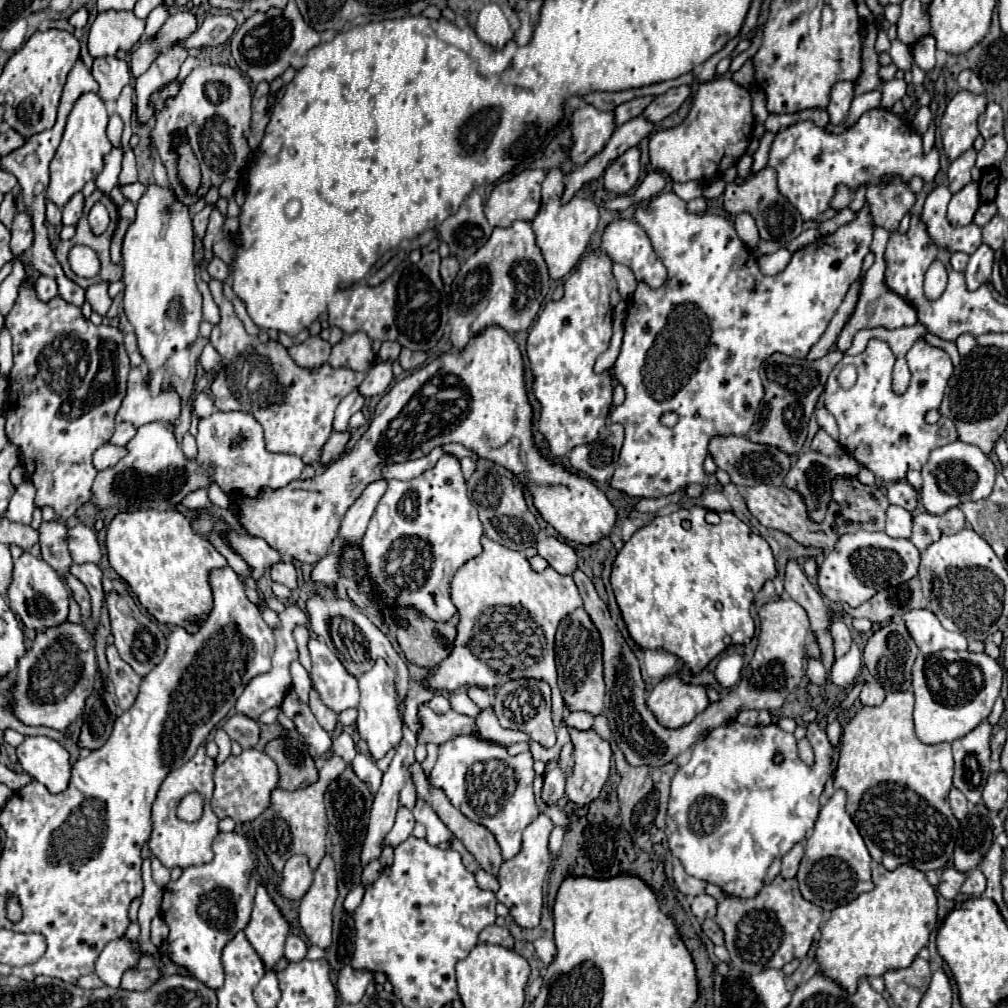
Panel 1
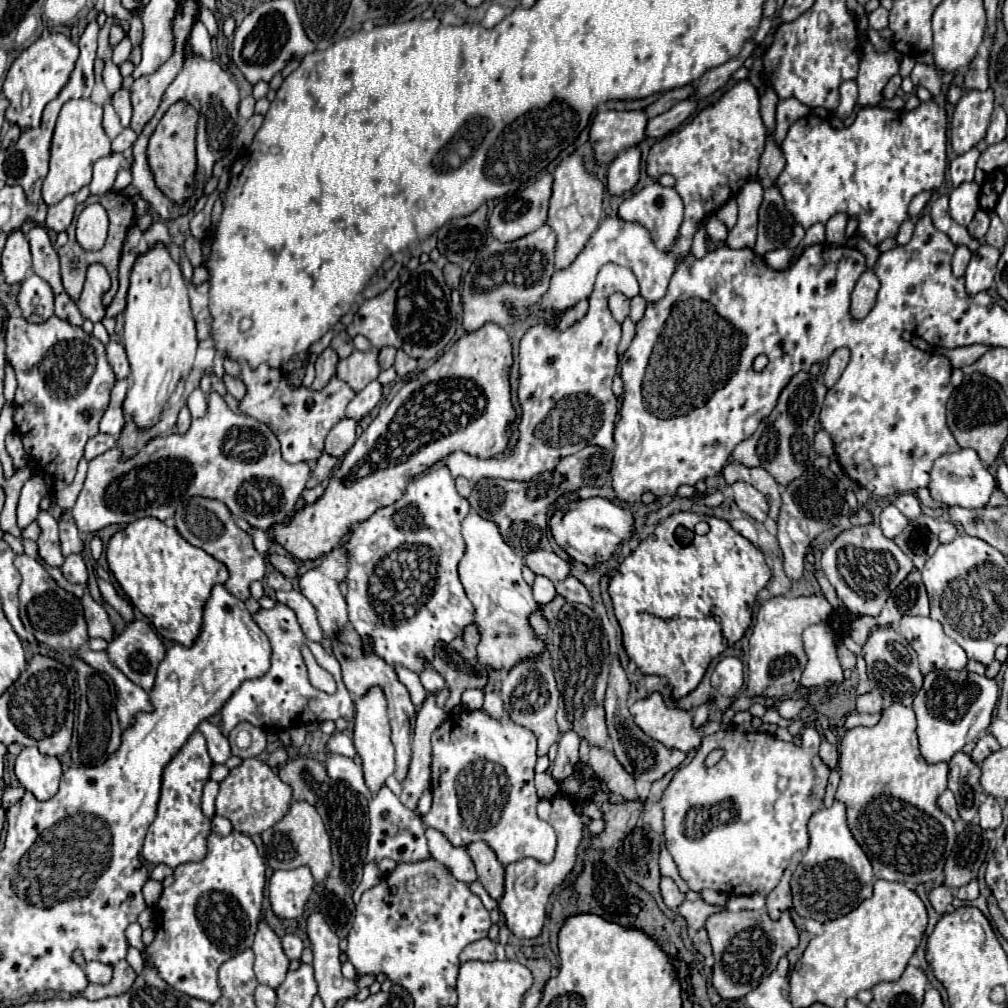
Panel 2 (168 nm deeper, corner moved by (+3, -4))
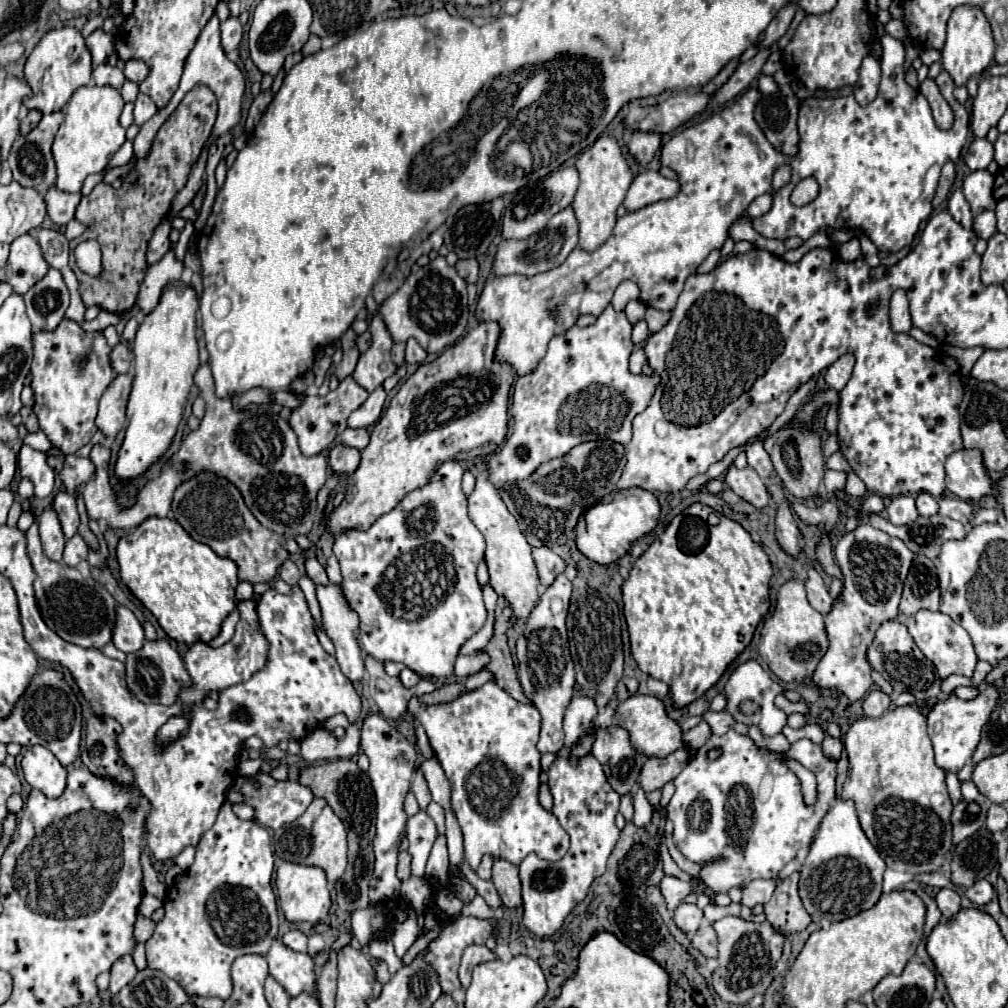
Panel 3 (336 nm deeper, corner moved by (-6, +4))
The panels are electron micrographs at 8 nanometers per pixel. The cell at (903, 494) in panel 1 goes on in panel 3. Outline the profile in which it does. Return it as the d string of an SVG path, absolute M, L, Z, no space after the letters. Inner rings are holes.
M921 492L915 500L917 500L917 510L921 516L935 516L939 512L939 504L931 494Z

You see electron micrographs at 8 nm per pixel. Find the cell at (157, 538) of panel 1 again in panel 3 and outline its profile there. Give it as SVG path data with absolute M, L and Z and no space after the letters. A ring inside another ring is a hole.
M149 518L139 524L135 532L123 536L117 546L117 560L123 584L157 618L165 634L177 642L193 646L195 642L213 640L219 634L223 620L235 610L235 588L239 584L237 564L229 558L217 556L209 546L189 538L189 534L185 534L185 530L171 518Z

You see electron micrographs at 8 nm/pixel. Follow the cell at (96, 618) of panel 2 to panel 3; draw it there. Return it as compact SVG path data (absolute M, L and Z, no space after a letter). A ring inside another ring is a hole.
M125 606L117 608L117 626L113 630L113 644L125 654L137 652L145 644L145 634L139 620Z

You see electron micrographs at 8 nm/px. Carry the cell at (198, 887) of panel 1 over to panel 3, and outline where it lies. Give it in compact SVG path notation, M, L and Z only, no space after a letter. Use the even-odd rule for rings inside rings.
M225 802L225 806L219 810L215 826L207 830L195 846L193 866L167 890L163 904L165 918L155 924L151 938L145 942L149 968L161 970L169 978L177 980L189 996L217 996L221 1000L227 1000L231 996L233 960L243 954L265 956L269 946L277 938L279 920L275 894L271 888L271 874L273 850L267 828L257 822L245 822L237 818L231 810L231 802Z

